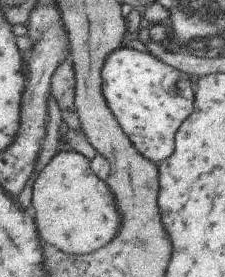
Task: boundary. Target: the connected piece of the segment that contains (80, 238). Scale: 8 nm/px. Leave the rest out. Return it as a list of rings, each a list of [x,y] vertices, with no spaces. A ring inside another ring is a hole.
[[[70,149],[56,152],[46,165],[33,191],[39,235],[47,243],[73,255],[96,252],[114,241],[121,231],[123,215],[111,186],[95,175],[92,160]]]

